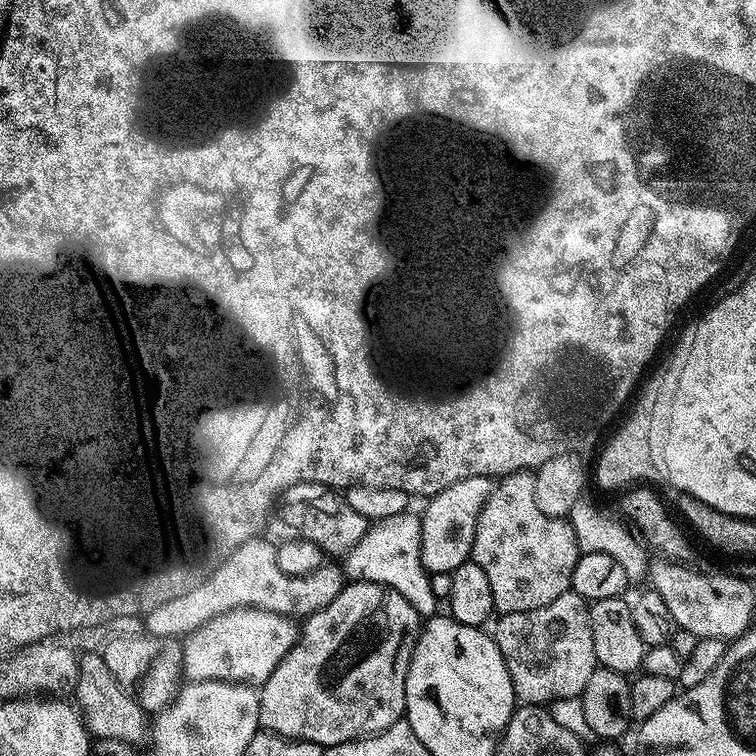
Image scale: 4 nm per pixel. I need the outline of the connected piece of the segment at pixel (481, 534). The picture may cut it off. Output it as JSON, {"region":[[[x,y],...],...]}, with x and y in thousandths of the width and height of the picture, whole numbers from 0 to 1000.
{"region":[[[698,622],[679,623],[672,630],[660,631],[659,639],[647,652],[631,683],[622,739],[638,749],[643,758],[643,766],[648,769],[648,780],[653,786],[653,806],[661,812],[712,807],[712,802],[728,802],[733,791],[753,782],[757,775],[759,749],[769,731],[762,708],[750,687],[717,680],[717,675],[712,675],[712,664],[706,664],[708,652],[708,628]]]}

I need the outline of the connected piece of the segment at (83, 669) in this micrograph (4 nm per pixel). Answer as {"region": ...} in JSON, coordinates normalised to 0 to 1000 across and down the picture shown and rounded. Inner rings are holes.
{"region":[[[112,861],[106,868],[106,890],[98,911],[99,935],[103,938],[111,962],[127,979],[160,979],[164,984],[184,985],[184,979],[194,972],[198,952],[185,930],[146,892],[136,866],[131,861]]]}

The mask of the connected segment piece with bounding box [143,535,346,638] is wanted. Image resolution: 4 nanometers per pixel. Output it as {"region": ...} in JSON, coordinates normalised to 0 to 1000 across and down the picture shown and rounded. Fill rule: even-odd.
{"region":[[[348,708],[320,717],[310,733],[300,735],[266,772],[225,796],[204,802],[190,816],[194,840],[209,844],[226,841],[242,844],[306,804],[349,804],[372,815],[406,817],[421,807],[437,802],[442,791],[455,779],[458,758],[448,745],[430,743],[425,751],[403,762],[385,762],[368,746],[365,720]],[[398,815],[398,816],[397,816]]]}

